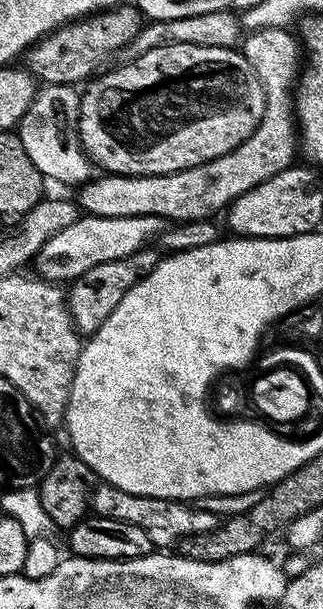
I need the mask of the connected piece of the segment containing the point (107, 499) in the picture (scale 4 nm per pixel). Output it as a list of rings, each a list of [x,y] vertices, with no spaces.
[[[97,483],[92,490],[90,501],[91,515],[98,518],[114,518],[114,522],[130,522],[130,526],[139,526],[150,534],[150,542],[160,550],[168,550],[171,546],[179,545],[182,538],[202,534],[214,530],[218,523],[218,517],[212,512],[207,512],[200,506],[189,506],[178,500],[163,500],[162,498],[150,498],[142,494],[130,494],[126,490],[118,490],[118,486]]]

